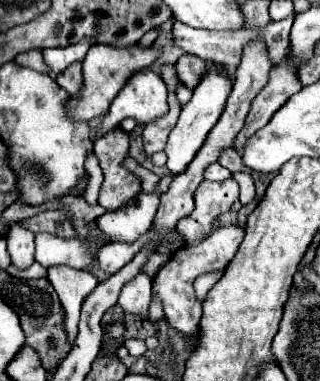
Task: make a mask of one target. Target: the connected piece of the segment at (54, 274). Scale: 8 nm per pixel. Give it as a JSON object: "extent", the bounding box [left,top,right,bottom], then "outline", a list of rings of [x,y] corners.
{"extent":[47,265,99,343],"outline":[[[67,265],[49,267],[47,279],[51,281],[51,285],[55,287],[55,291],[61,299],[61,305],[65,309],[65,329],[69,333],[69,343],[73,343],[77,337],[81,303],[97,287],[99,281],[95,275],[81,271],[81,269],[67,267]]]}

